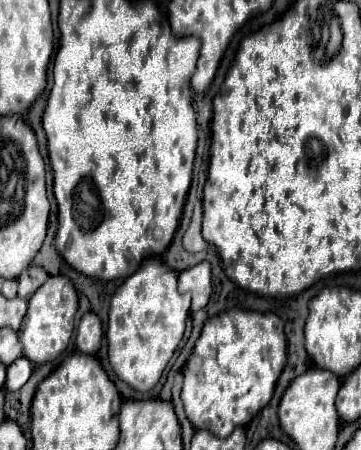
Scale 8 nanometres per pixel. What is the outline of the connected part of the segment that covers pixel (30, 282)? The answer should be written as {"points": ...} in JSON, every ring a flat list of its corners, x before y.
{"points":[[29,265,17,279,19,283,19,297,23,299,29,299,33,295,33,291,37,291,45,281,47,281,47,271,41,269,41,267,35,267,35,265]]}

